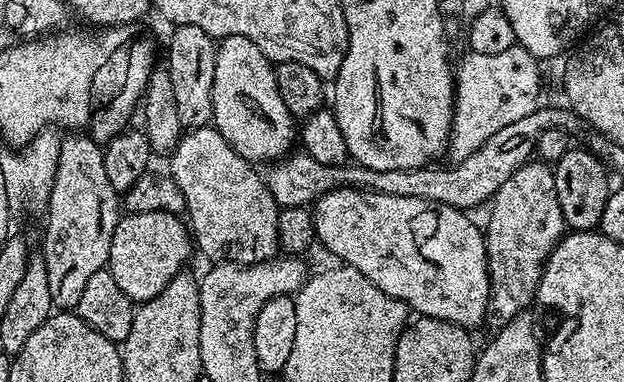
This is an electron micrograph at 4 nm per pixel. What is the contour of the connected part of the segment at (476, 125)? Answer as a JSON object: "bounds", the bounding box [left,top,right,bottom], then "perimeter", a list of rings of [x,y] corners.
{"bounds":[446,44,541,163],"perimeter":[[[518,44],[498,55],[478,55],[471,51],[458,61],[454,73],[454,104],[452,107],[452,134],[448,137],[446,157],[455,163],[474,155],[490,135],[502,131],[509,123],[515,123],[530,115],[541,104],[541,62],[530,51]]]}

